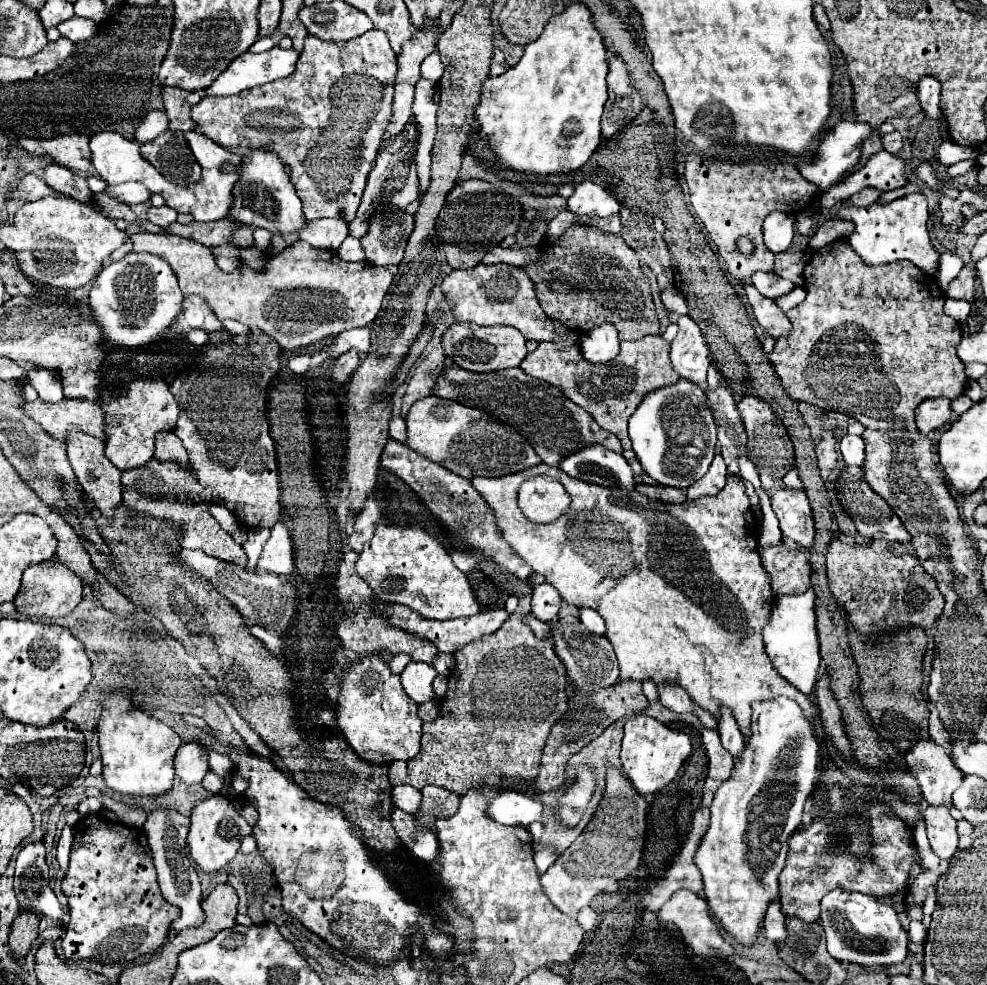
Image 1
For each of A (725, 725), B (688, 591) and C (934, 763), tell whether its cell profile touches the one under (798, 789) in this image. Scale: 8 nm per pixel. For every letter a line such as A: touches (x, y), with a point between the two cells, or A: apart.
A: touches (741, 752)
B: touches (775, 698)
C: apart

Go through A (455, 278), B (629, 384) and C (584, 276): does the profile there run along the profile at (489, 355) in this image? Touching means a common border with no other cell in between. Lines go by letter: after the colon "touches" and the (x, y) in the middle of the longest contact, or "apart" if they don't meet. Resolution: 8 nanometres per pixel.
A: touches (494, 325)
B: touches (522, 359)
C: apart

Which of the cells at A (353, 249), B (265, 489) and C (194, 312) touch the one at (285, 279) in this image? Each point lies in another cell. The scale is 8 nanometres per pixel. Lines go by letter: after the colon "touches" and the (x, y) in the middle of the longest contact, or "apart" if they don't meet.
A: touches (348, 260)
B: touches (268, 336)
C: touches (207, 305)

